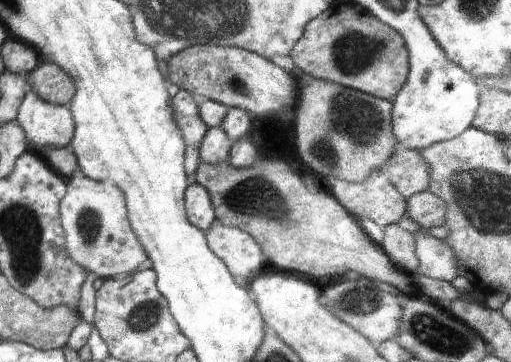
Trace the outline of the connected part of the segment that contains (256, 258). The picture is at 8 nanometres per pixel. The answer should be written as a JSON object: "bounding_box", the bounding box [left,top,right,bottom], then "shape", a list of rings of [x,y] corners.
{"bounding_box":[205,218,266,278],"shape":[[[218,218],[205,231],[205,236],[210,250],[224,262],[233,278],[250,278],[266,258],[255,238],[240,228],[220,223]]]}

